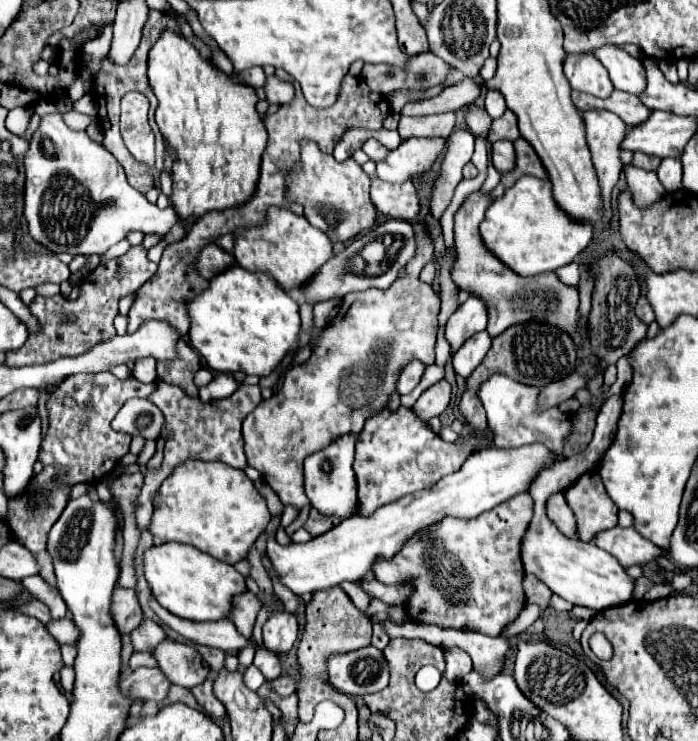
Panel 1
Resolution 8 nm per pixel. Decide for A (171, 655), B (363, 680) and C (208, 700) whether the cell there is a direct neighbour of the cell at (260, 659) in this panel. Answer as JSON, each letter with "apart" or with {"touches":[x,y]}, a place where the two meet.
{"A":"apart","B":"apart","C":"apart"}

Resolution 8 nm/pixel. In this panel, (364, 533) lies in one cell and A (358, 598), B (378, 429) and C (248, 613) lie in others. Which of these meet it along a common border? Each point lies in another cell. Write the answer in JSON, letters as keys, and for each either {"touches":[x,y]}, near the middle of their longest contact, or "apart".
{"A":{"touches":[347,581]},"B":{"touches":[424,488]},"C":"apart"}

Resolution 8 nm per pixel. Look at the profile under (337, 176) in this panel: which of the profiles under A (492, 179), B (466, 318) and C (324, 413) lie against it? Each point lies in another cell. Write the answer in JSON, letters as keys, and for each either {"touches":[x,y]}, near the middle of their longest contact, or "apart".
{"A":"apart","B":"apart","C":{"touches":[370,198]}}

